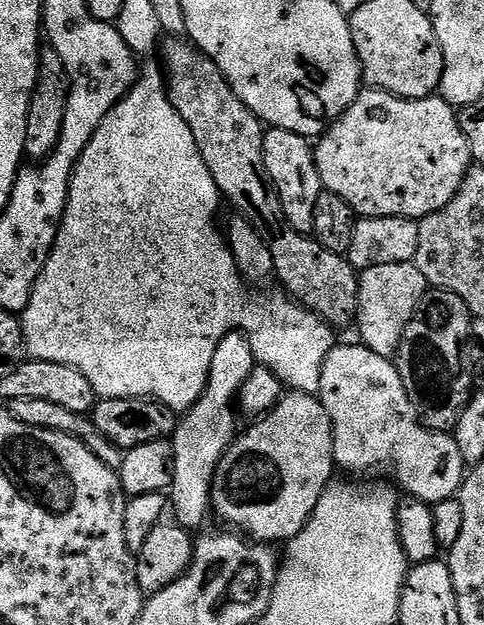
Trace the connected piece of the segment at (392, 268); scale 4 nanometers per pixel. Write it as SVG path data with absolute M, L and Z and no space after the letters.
M415 262L386 263L385 266L370 267L359 274L359 307L356 328L361 344L376 355L393 358L400 349L402 335L412 321L421 298L428 291L425 276Z

